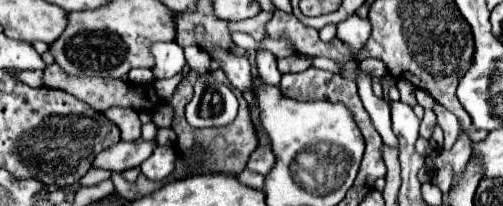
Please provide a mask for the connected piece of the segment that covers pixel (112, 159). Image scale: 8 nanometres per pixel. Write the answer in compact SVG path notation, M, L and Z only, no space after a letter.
M138 139L134 143L120 141L114 147L98 153L92 167L106 169L112 173L124 173L126 169L140 167L142 161L146 161L148 155L154 151L154 147L156 147L156 143L148 143L142 139Z

